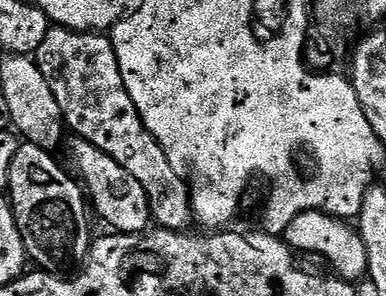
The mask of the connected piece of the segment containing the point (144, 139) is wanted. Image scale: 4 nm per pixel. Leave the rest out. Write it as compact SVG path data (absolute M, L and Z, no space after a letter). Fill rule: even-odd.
M59 26L49 27L46 38L42 38L42 46L34 53L34 59L38 70L42 70L42 78L50 82L50 90L54 90L54 98L58 98L60 112L64 116L65 125L76 131L75 135L81 140L98 146L110 158L118 162L138 182L142 182L142 190L146 190L148 209L152 211L152 220L164 230L184 230L187 224L193 223L192 198L189 185L180 169L170 162L170 158L164 152L164 148L152 137L150 130L142 122L126 86L122 82L122 70L118 66L118 58L114 54L114 46L107 35L99 31L75 32L72 28Z

